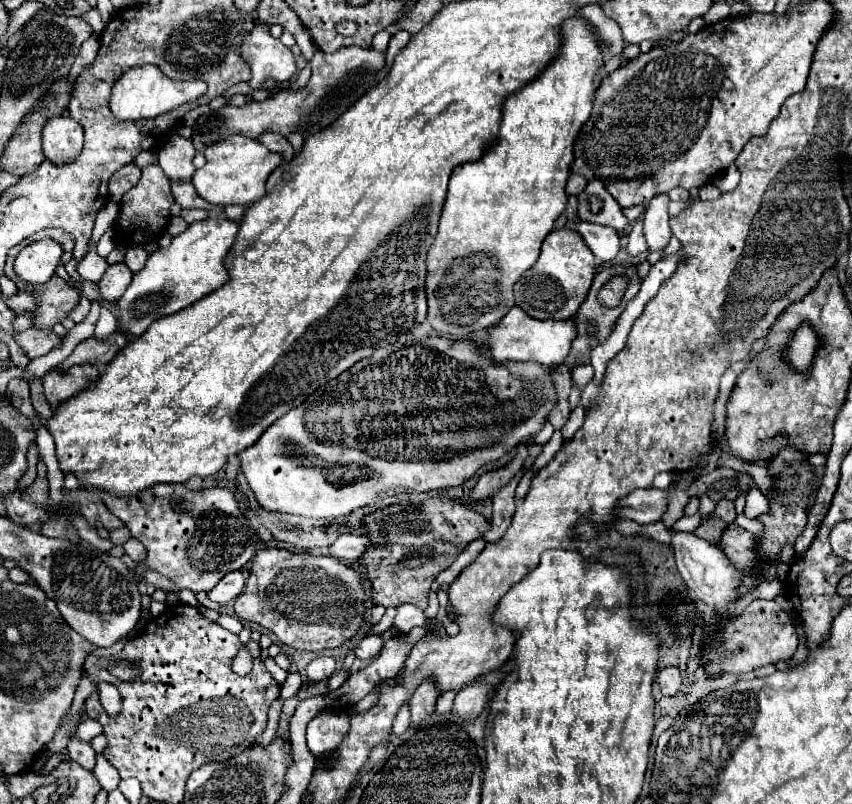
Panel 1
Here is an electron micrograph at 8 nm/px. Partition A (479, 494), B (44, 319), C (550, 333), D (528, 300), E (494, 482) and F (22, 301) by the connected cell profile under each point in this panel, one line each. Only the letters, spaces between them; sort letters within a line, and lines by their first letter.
A E
B
C
D
F

